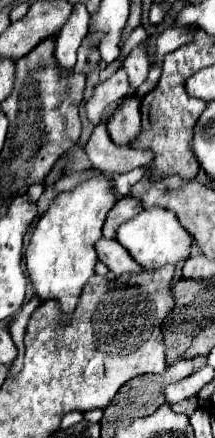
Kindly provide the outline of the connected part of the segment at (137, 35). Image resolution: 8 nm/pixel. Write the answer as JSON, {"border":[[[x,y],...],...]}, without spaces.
{"border":[[[139,24],[139,28],[137,30],[133,30],[129,36],[127,36],[127,42],[125,42],[125,52],[123,52],[123,56],[127,56],[135,46],[139,46],[139,44],[143,44],[147,40],[147,32],[145,32],[145,28]]]}

